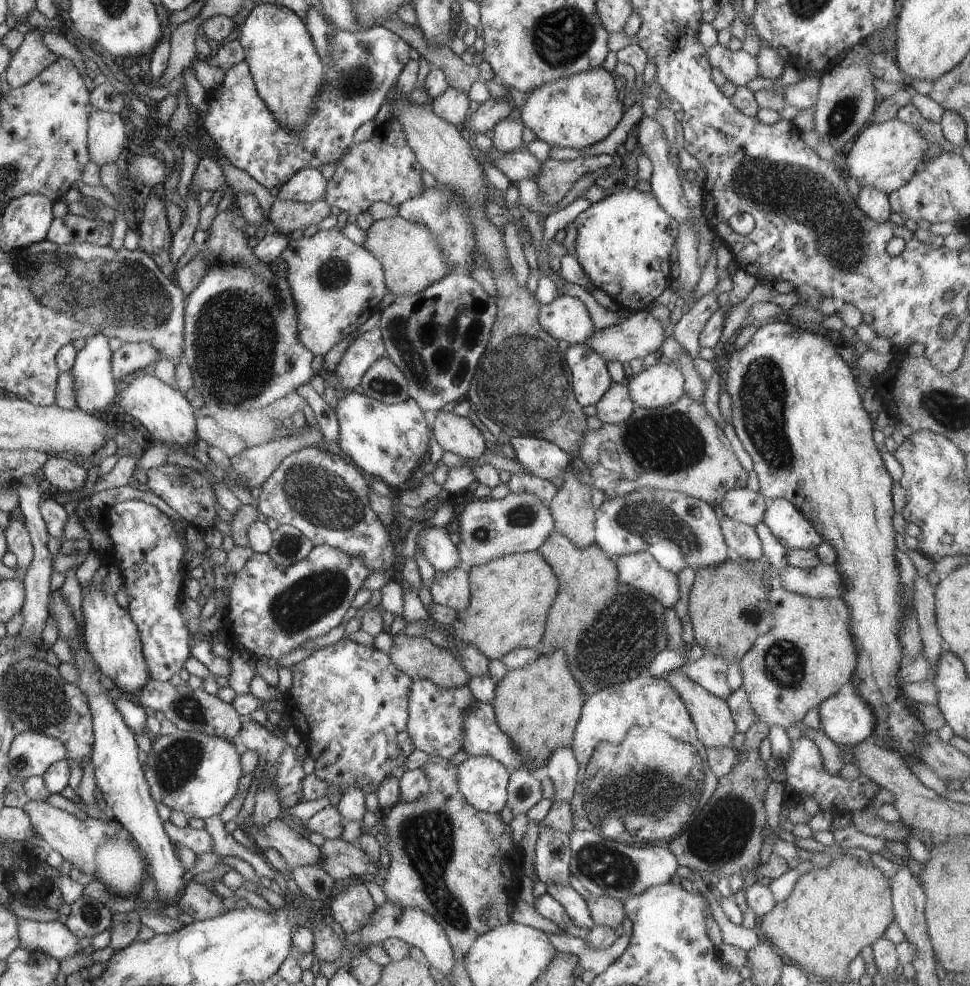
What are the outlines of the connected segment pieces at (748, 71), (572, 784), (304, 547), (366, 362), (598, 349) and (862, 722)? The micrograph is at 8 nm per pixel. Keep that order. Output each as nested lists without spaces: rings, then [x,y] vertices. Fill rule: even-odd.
[[[713,41],[707,49],[708,60],[713,68],[718,68],[726,81],[733,82],[736,86],[745,86],[748,82],[760,77],[758,74],[758,60],[747,52],[732,52],[726,46]]]
[[[556,748],[548,758],[541,775],[547,775],[554,783],[554,799],[570,803],[574,797],[579,765],[571,748]]]
[[[280,525],[272,536],[274,542],[268,555],[274,564],[283,568],[308,558],[308,554],[314,548],[314,544],[300,530],[292,526]]]
[[[373,328],[361,334],[346,348],[346,352],[332,368],[330,368],[338,382],[342,384],[345,392],[349,390],[359,390],[362,376],[368,372],[368,368],[379,360],[387,356],[383,333],[380,328]]]
[[[641,311],[632,313],[630,318],[616,324],[616,326],[610,326],[603,330],[596,329],[596,332],[591,334],[585,344],[588,344],[596,354],[600,354],[606,360],[606,363],[616,360],[627,366],[631,360],[644,359],[649,354],[660,349],[660,346],[667,339],[664,334],[665,326],[663,321],[655,320],[648,311]]]
[[[839,693],[824,700],[818,708],[820,708],[818,714],[820,714],[822,732],[840,747],[854,747],[870,739],[870,736],[876,732],[876,726],[878,726],[876,712],[872,710],[872,706],[868,706],[868,702],[864,702],[864,698],[858,693],[848,694],[848,696]]]

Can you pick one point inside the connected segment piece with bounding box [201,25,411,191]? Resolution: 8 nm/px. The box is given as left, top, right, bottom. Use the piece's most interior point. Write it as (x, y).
(364, 66)

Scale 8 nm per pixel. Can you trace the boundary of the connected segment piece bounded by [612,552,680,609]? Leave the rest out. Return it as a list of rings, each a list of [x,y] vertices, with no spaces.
[[[648,552],[636,554],[624,554],[613,556],[612,560],[618,566],[618,582],[625,586],[632,586],[638,591],[648,595],[648,598],[654,598],[664,609],[672,609],[680,597],[678,574],[672,570],[666,570],[664,566],[658,564],[658,560],[652,557]]]

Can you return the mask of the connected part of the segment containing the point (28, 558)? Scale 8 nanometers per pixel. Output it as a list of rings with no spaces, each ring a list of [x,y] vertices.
[[[11,514],[10,524],[4,528],[7,534],[7,544],[10,552],[16,556],[17,571],[26,572],[28,566],[34,560],[34,548],[30,539],[30,534],[26,530],[26,524]]]

